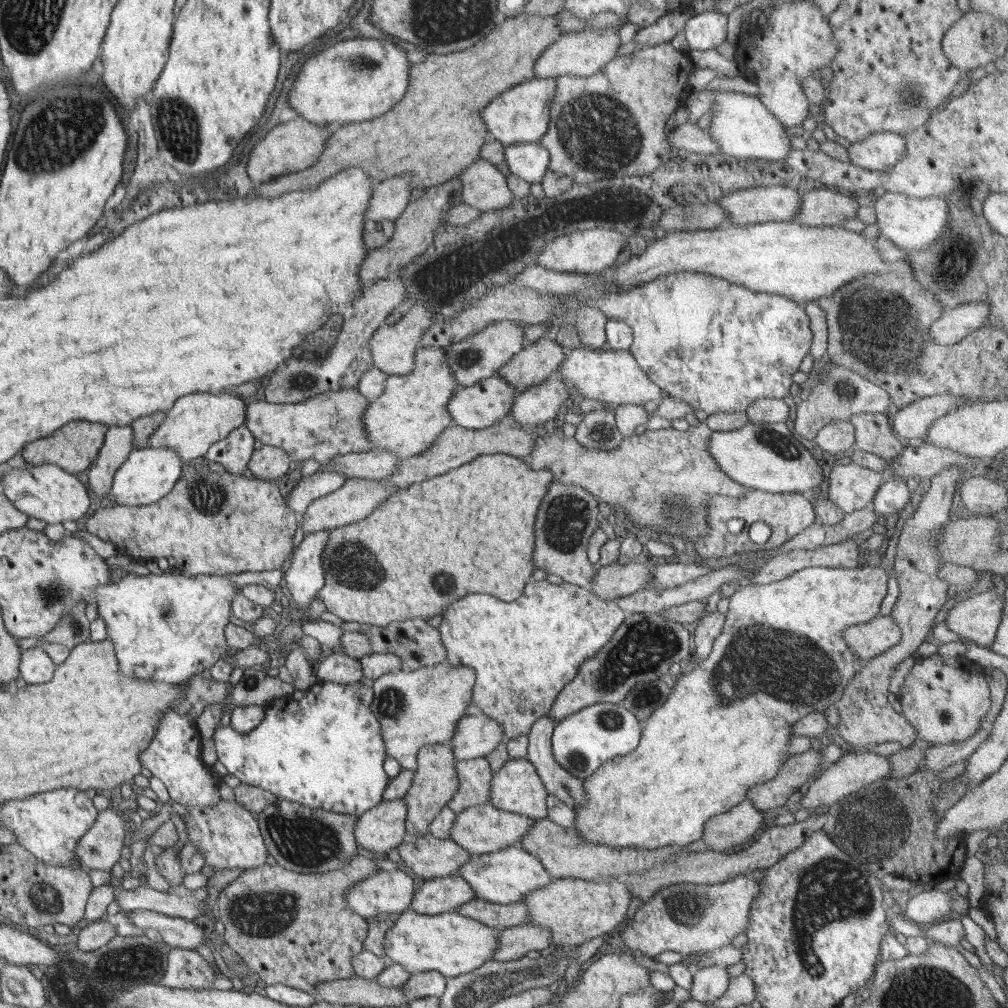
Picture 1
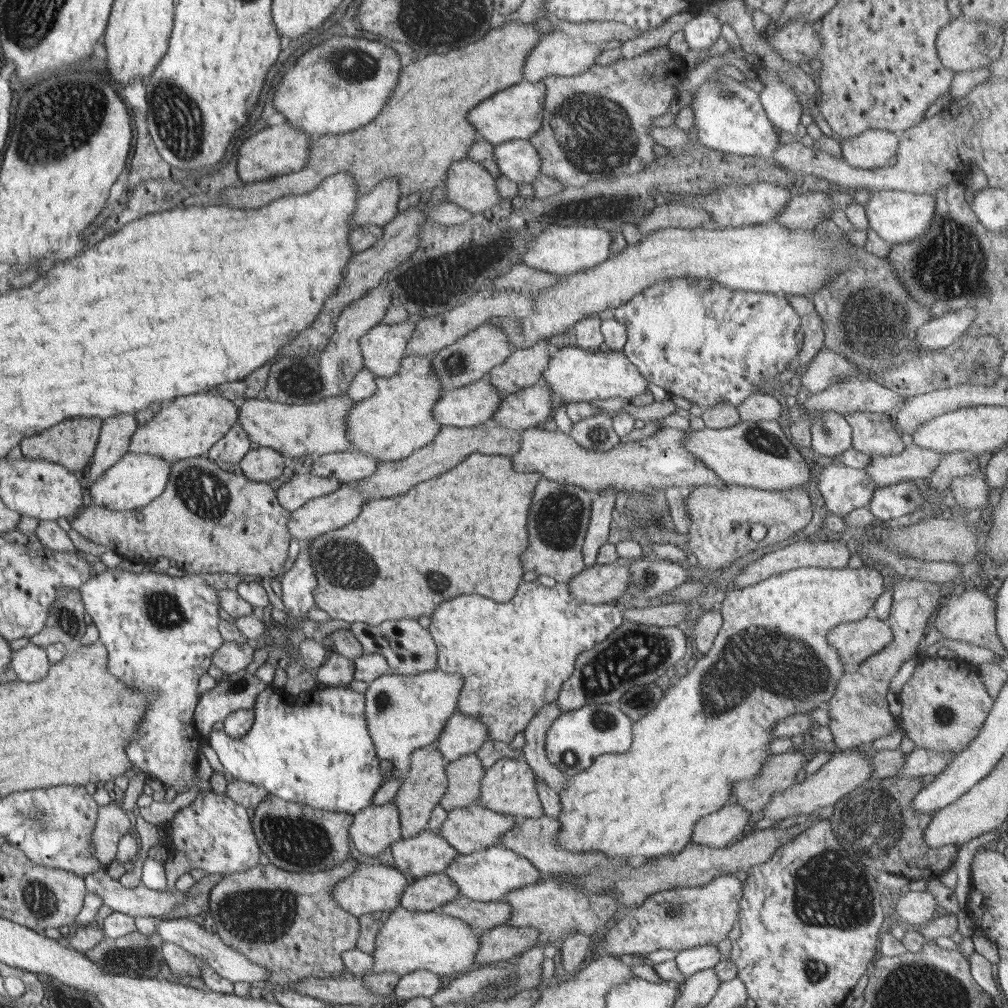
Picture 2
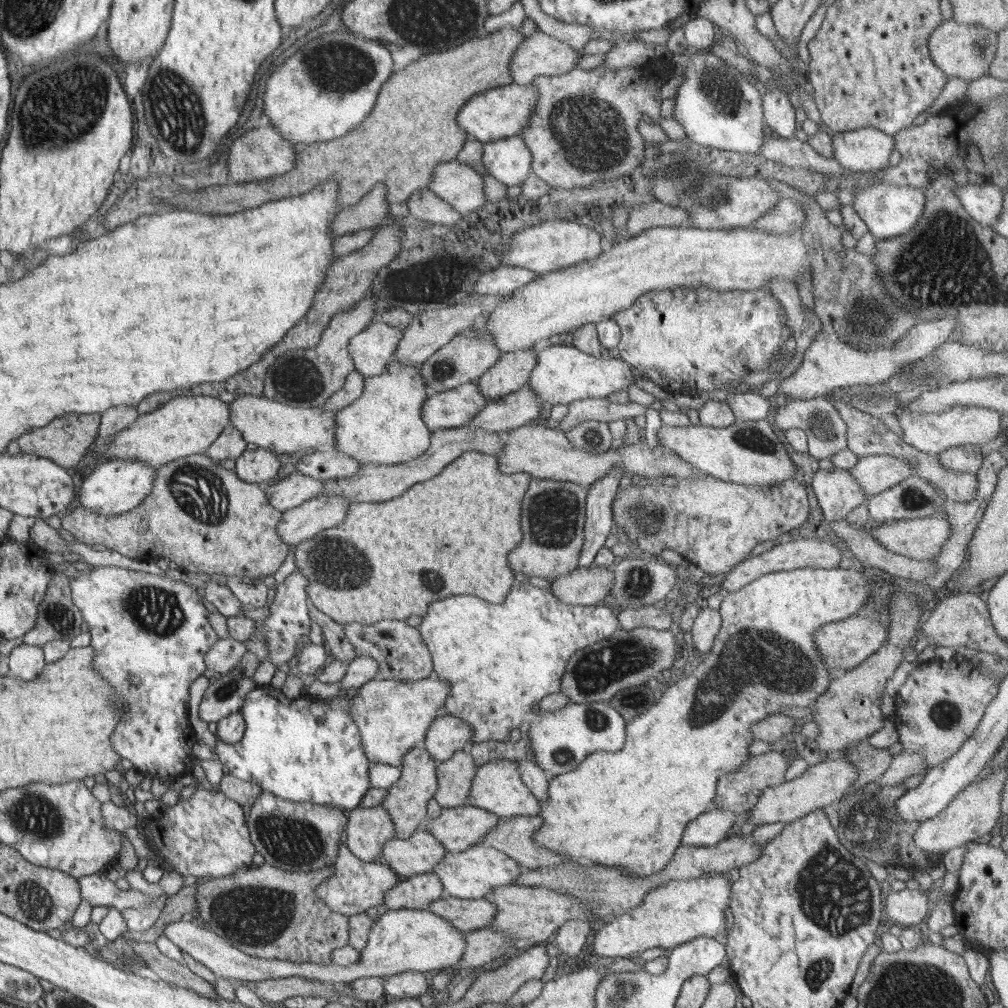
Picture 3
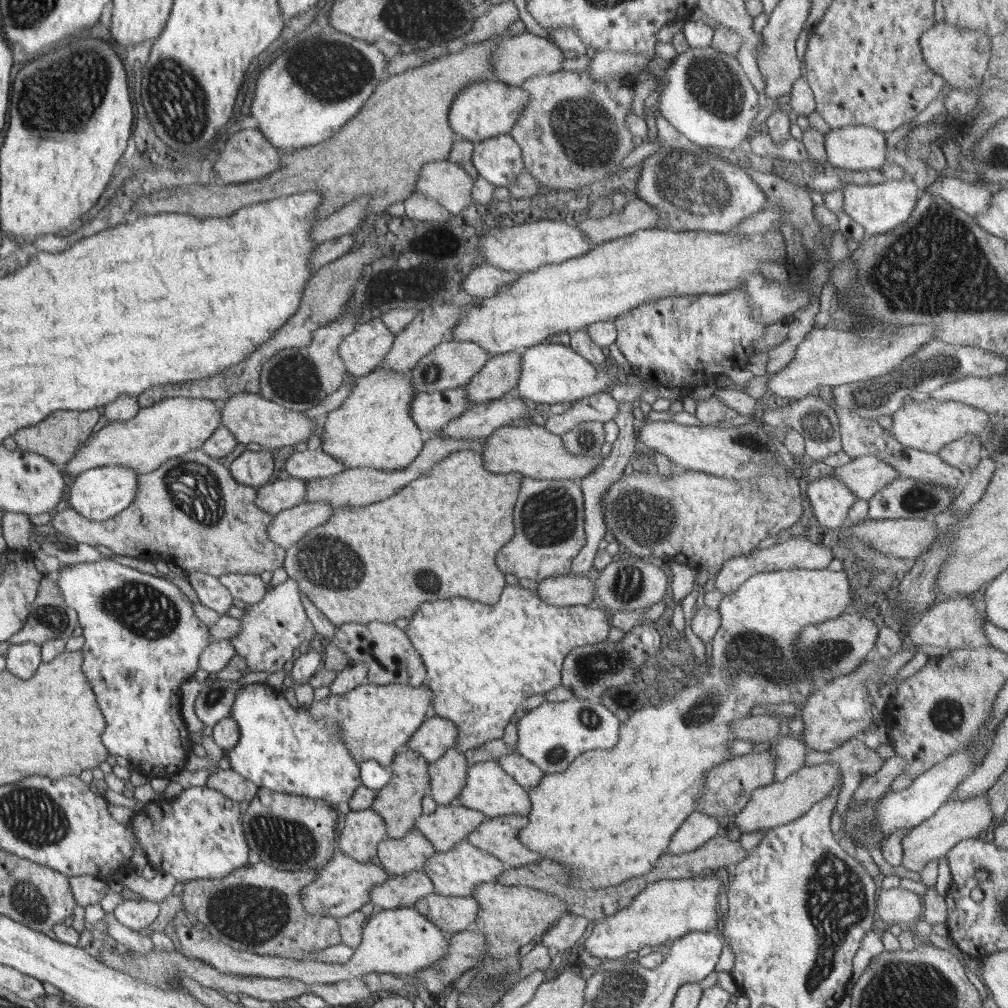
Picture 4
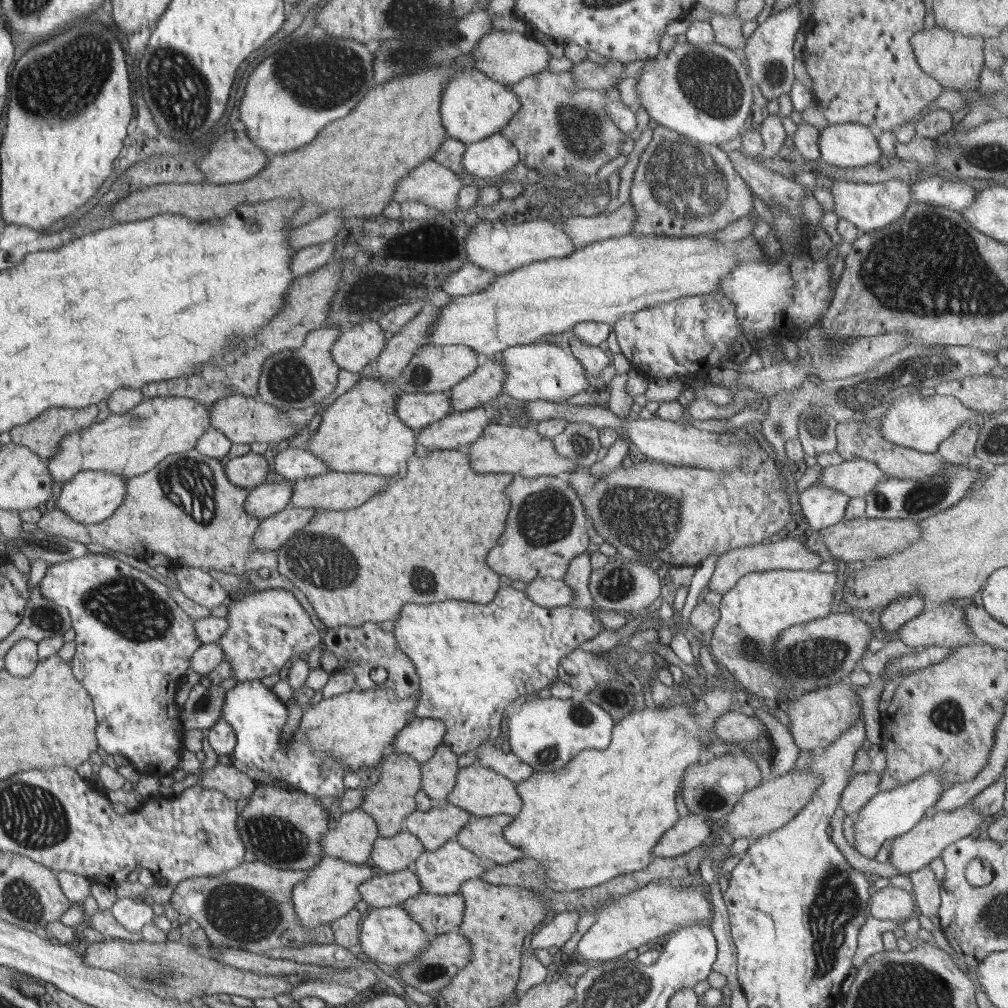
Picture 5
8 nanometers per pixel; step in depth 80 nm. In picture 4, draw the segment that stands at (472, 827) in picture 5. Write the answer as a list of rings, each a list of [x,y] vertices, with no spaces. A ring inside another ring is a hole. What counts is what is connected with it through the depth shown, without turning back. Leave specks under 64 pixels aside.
[[[522,815],[491,817],[477,826],[466,842],[493,854],[511,867],[538,863],[544,859],[541,854],[530,850],[518,840],[519,832],[528,823],[529,818]]]

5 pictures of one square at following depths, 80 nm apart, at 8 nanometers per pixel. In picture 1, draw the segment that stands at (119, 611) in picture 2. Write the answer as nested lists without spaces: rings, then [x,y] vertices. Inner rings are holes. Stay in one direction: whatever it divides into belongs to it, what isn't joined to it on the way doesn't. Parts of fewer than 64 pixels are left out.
[[[165,573],[162,576],[155,576],[154,574],[149,574],[148,576],[137,576],[134,574],[127,574],[122,577],[118,582],[110,582],[98,589],[94,590],[92,597],[90,597],[90,603],[96,603],[98,606],[99,617],[106,622],[106,630],[108,630],[108,637],[106,640],[110,640],[114,643],[116,647],[116,652],[118,652],[118,662],[121,666],[121,672],[125,673],[129,677],[136,677],[140,679],[150,679],[153,681],[162,681],[167,683],[172,683],[173,685],[178,685],[179,687],[185,687],[189,685],[190,680],[194,676],[200,676],[200,672],[204,668],[210,668],[220,656],[223,656],[227,650],[230,648],[228,646],[228,640],[225,638],[226,626],[230,624],[230,616],[233,614],[233,599],[241,593],[238,586],[228,580],[228,578],[222,578],[222,575],[198,575],[192,576],[183,573],[180,576],[169,576]],[[174,707],[167,710],[165,716],[159,720],[157,733],[148,748],[141,752],[141,763],[152,776],[160,778],[166,786],[172,802],[194,806],[214,806],[220,798],[220,776],[214,770],[206,770],[200,758],[200,734],[192,726],[190,715],[182,715]]]

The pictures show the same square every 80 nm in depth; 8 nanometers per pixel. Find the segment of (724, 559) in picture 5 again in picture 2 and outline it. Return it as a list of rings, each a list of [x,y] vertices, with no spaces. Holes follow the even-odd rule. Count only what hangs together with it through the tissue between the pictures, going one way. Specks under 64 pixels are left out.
[[[798,542],[798,544],[784,543],[778,545],[776,551],[770,551],[764,557],[753,562],[747,568],[744,568],[739,576],[732,580],[730,589],[739,589],[746,586],[756,585],[770,577],[780,575],[798,568],[814,567],[814,568],[834,568],[842,569],[847,567],[850,560],[850,550],[846,545],[846,542],[818,542],[818,544],[812,544],[812,542]]]

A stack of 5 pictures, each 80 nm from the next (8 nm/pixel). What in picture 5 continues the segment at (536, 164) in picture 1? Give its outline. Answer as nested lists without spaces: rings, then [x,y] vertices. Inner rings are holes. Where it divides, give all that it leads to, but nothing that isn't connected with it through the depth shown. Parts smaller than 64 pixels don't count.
[[[496,133],[482,141],[471,143],[466,146],[466,153],[462,156],[461,164],[470,174],[484,178],[484,180],[492,180],[496,178],[496,182],[506,176],[506,172],[510,172],[519,161],[519,152],[516,146],[506,138],[502,133]]]

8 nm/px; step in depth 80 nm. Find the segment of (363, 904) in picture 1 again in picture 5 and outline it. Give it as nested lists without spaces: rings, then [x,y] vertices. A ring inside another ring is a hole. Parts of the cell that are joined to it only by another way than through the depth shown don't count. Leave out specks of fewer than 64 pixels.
[[[324,856],[307,872],[306,880],[299,882],[293,889],[293,903],[305,929],[328,926],[332,921],[344,917],[363,899],[361,884],[376,877],[376,868],[370,868],[370,864],[359,865],[331,856]]]

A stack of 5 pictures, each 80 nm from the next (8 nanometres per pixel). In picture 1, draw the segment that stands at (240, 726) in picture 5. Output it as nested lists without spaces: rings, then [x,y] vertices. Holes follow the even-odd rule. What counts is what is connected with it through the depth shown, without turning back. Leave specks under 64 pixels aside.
[[[330,681],[317,682],[310,687],[310,691],[306,697],[300,700],[293,700],[291,696],[272,699],[265,704],[266,715],[265,720],[261,722],[254,730],[243,734],[235,731],[232,726],[217,726],[212,735],[214,745],[216,746],[218,760],[224,764],[226,770],[241,783],[261,787],[265,791],[275,794],[277,797],[289,801],[299,802],[303,805],[314,809],[324,809],[326,811],[334,811],[337,813],[362,816],[367,810],[373,809],[376,805],[380,805],[384,800],[384,792],[389,786],[391,780],[387,773],[384,772],[384,758],[387,756],[385,739],[381,732],[381,723],[378,722],[377,716],[373,714],[373,688],[358,682],[352,684],[338,684]]]

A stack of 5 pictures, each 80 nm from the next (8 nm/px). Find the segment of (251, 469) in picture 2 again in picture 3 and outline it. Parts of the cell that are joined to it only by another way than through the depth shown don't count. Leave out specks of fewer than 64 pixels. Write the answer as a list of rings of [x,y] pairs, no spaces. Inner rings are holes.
[[[258,447],[256,450],[246,449],[235,462],[235,473],[246,482],[267,485],[281,468],[281,455]]]

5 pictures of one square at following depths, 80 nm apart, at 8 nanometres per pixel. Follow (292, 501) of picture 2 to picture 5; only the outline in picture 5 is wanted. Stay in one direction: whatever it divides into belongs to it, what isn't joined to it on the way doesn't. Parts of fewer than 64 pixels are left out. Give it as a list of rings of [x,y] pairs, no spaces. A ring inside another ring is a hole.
[[[282,479],[254,487],[249,491],[244,511],[259,519],[268,518],[289,507],[293,492],[294,482]]]

